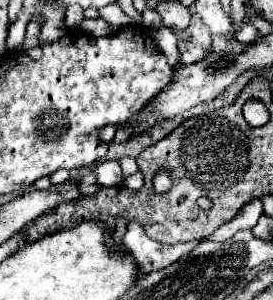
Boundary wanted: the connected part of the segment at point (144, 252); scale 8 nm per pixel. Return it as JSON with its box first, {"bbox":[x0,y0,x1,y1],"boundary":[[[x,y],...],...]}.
{"bbox":[122,220,208,272],"boundary":[[[136,220],[128,222],[128,230],[122,238],[124,246],[134,254],[142,272],[152,272],[152,270],[158,270],[158,268],[164,268],[164,266],[176,262],[180,256],[192,252],[204,240],[208,240],[208,238],[200,238],[200,240],[192,240],[192,242],[184,242],[184,244],[174,244],[174,246],[158,244],[146,236],[144,228],[140,228]]]}

